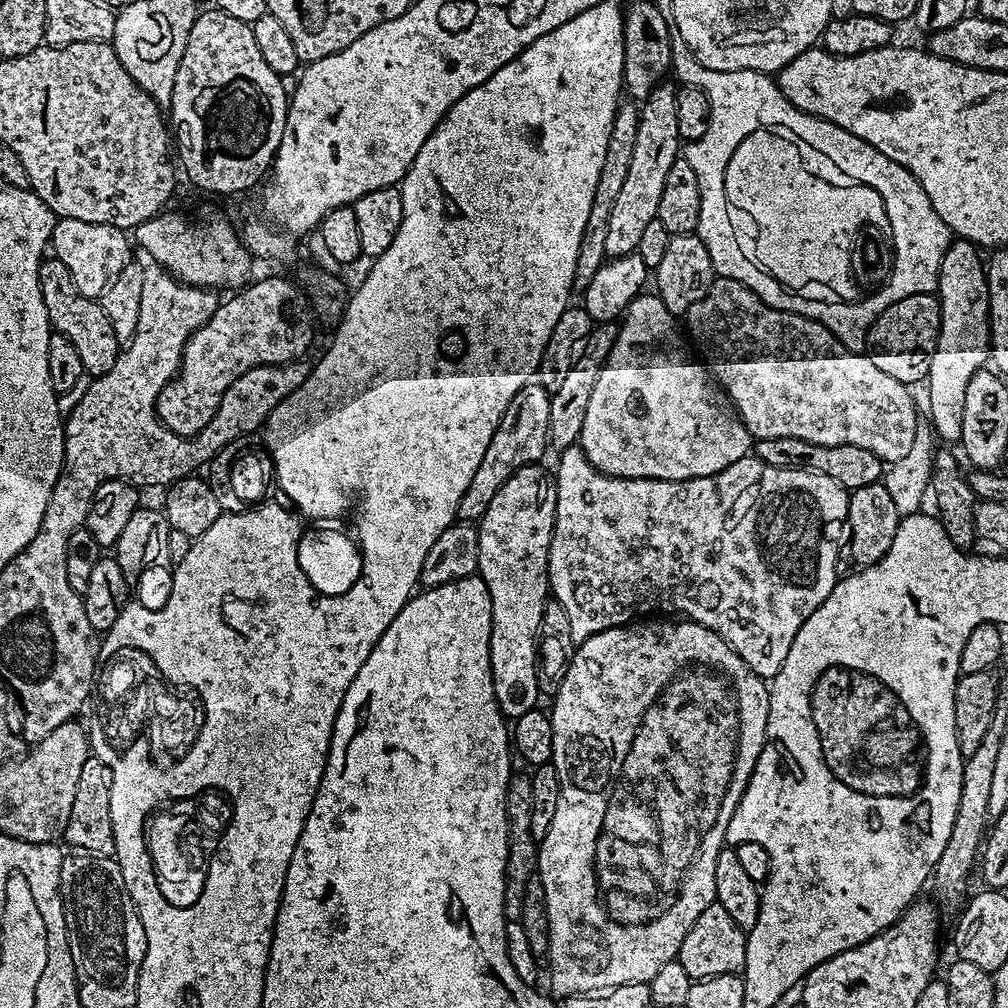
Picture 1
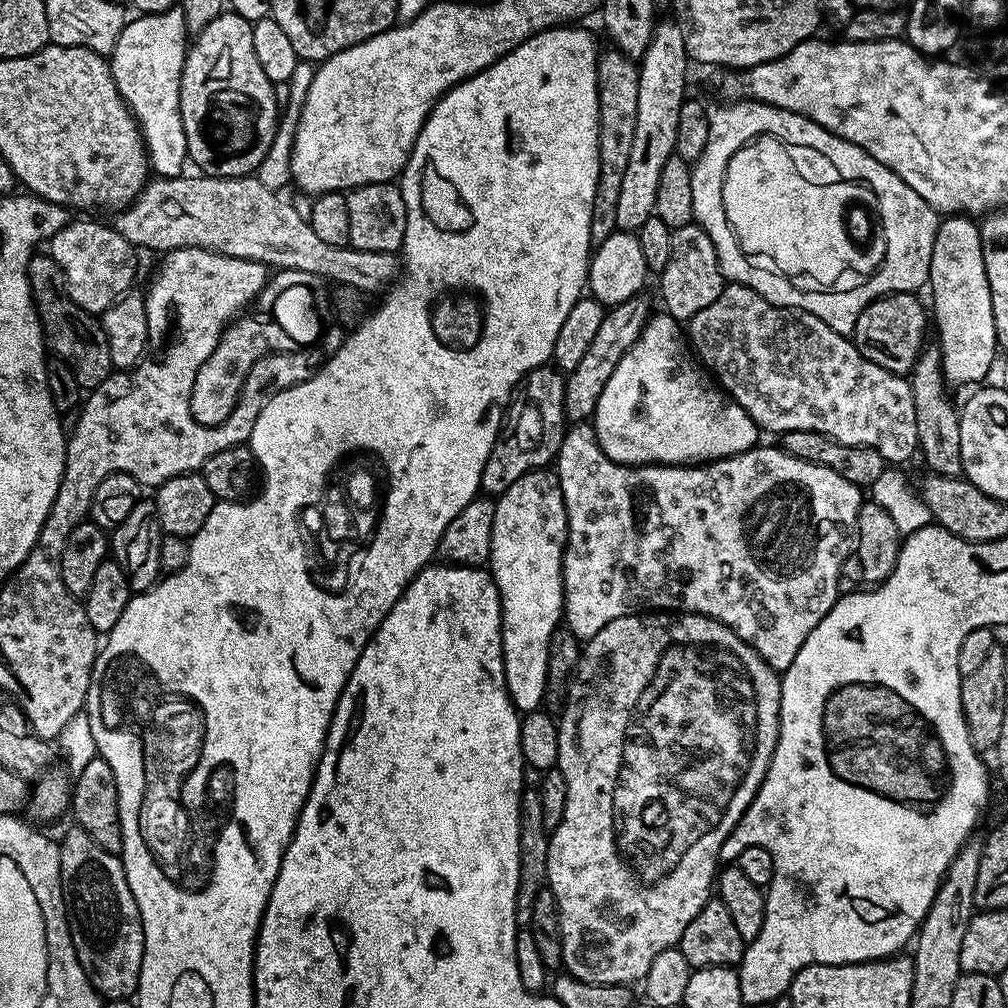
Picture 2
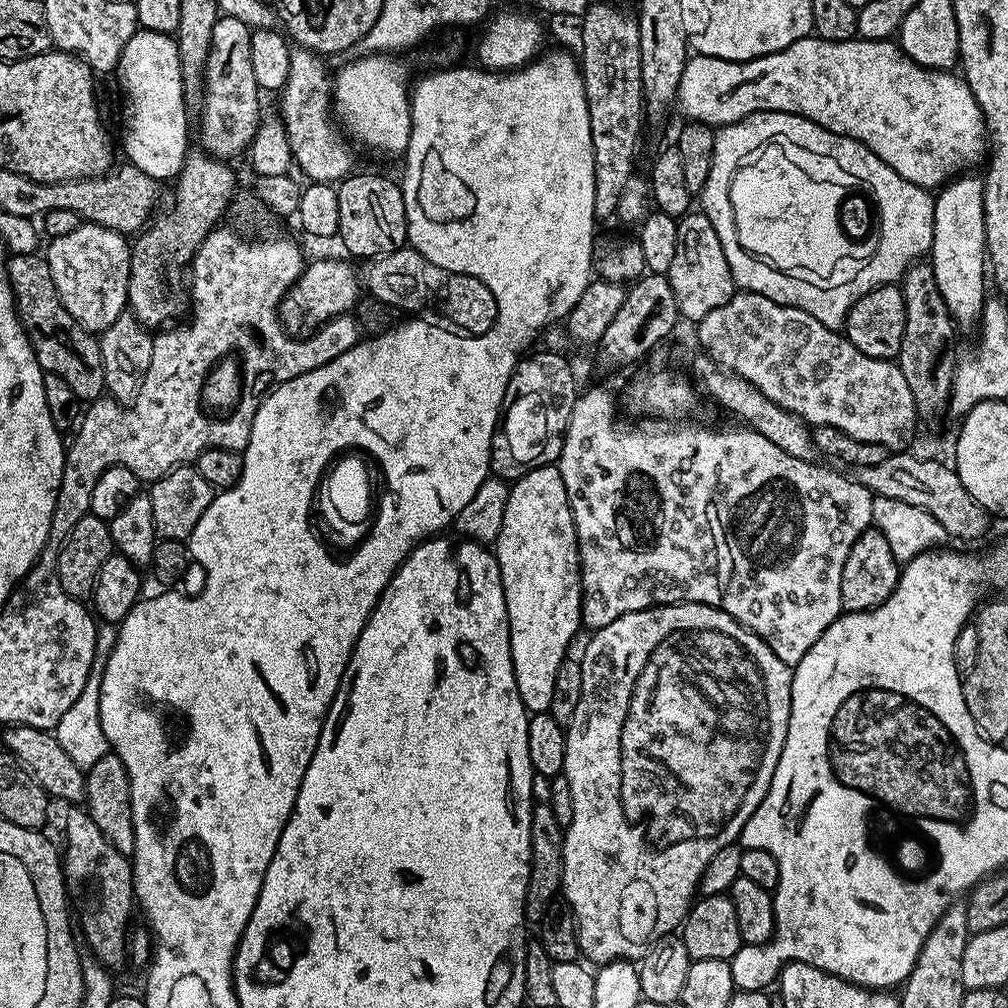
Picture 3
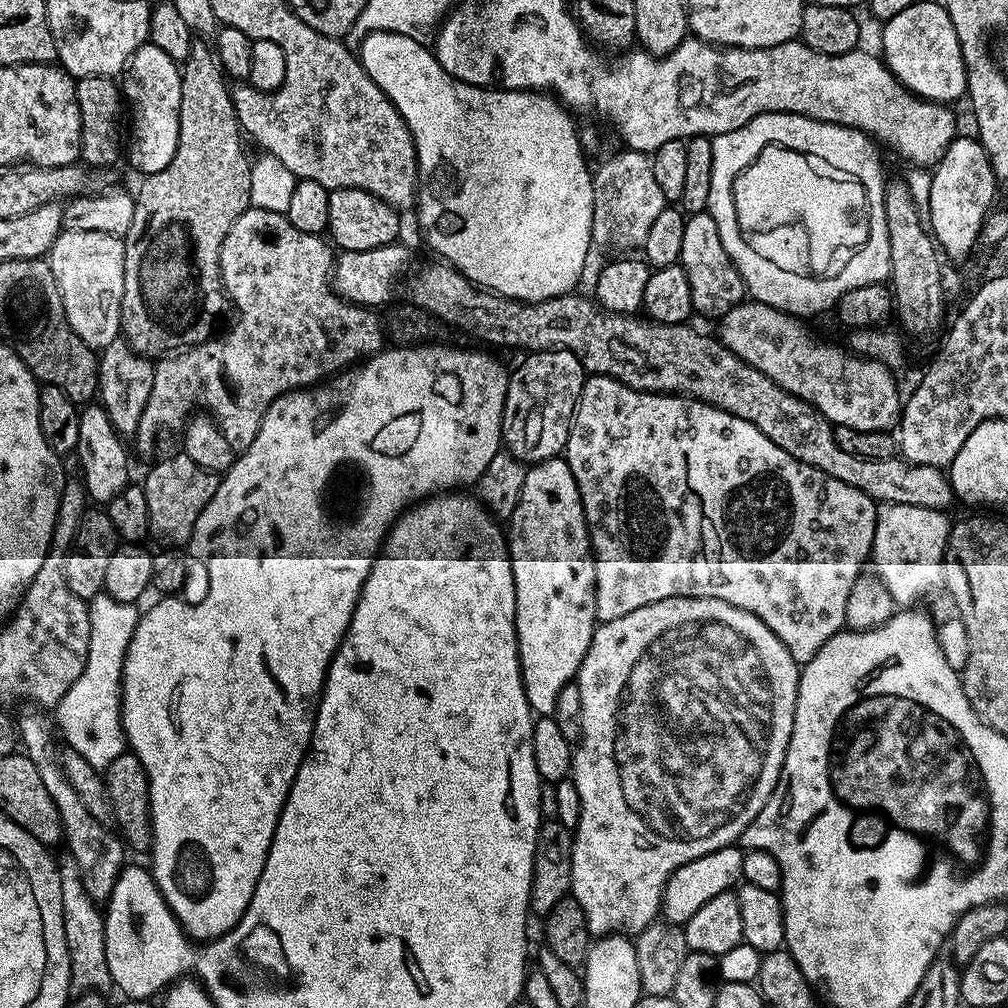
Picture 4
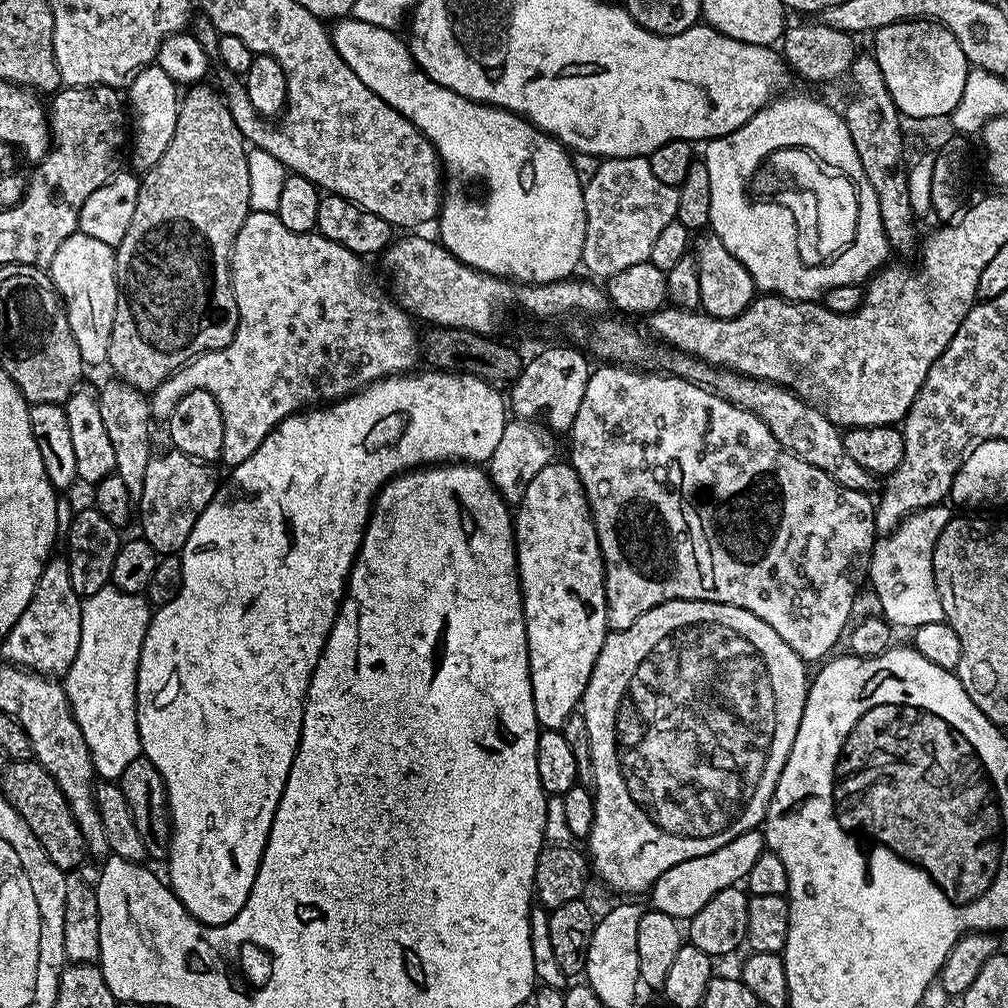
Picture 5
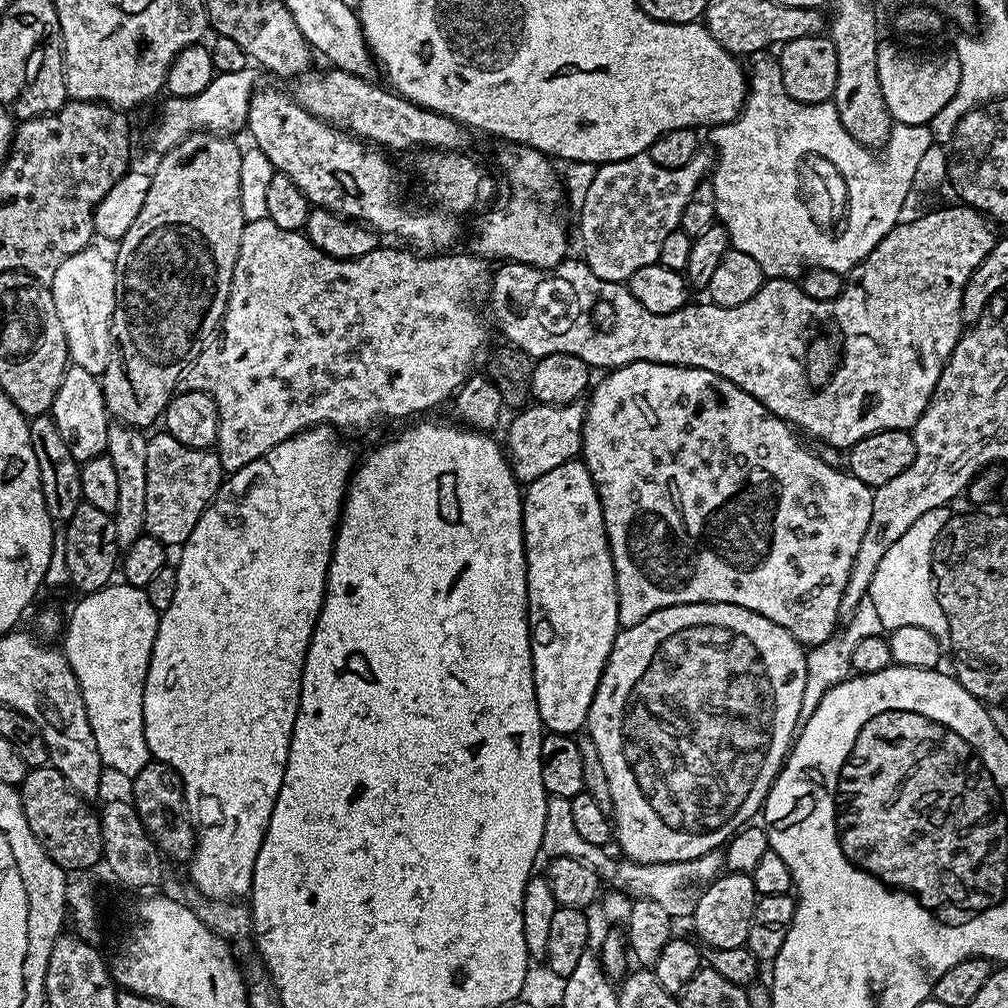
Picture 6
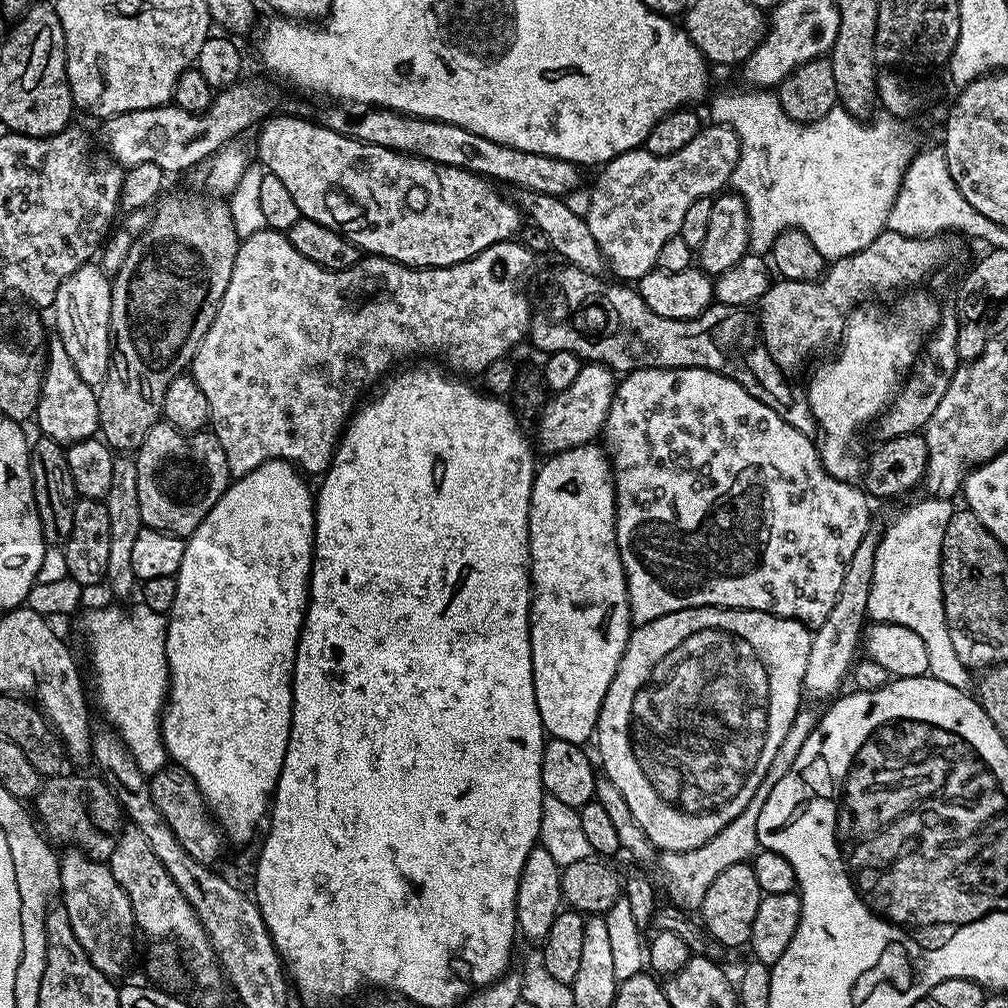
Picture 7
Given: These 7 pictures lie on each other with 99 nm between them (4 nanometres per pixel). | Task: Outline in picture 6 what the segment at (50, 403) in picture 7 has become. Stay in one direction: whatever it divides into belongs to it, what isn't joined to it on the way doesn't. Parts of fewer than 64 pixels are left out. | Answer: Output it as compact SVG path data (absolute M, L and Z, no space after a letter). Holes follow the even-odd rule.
M77 364L69 366L62 378L62 386L58 386L50 415L77 464L82 465L90 458L98 458L107 453L106 434L110 417L104 401L104 385L98 377L90 374L90 370L82 370L82 366Z

